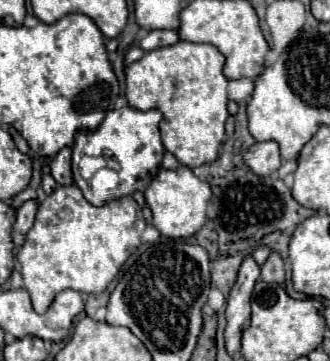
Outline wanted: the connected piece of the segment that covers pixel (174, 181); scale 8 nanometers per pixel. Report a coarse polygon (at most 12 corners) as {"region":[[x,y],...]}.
{"region":[[188,166],[162,168],[144,196],[152,226],[186,240],[212,190]]}

